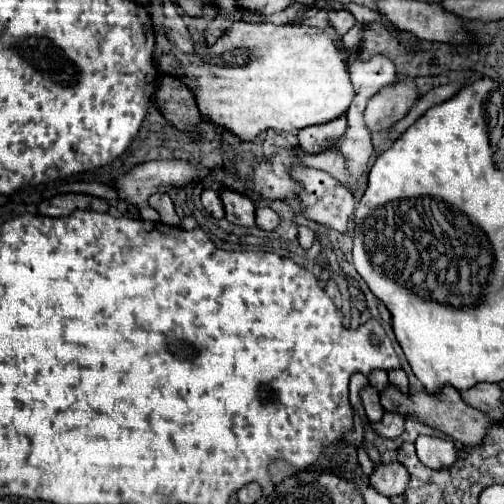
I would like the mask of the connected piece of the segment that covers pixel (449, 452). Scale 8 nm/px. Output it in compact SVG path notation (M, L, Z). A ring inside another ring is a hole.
M419 435L415 441L417 447L417 457L423 465L429 469L445 469L453 467L457 461L457 447L453 441L441 439L441 437L429 437L429 435Z

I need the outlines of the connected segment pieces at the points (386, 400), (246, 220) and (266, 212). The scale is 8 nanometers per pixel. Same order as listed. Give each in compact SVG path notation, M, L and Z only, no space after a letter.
M389 385L387 389L381 391L381 405L385 411L391 411L391 413L401 413L401 415L409 415L409 417L415 417L415 419L421 419L425 421L427 425L447 433L457 445L463 445L463 447L477 447L483 443L483 435L487 435L487 431L491 429L491 425L495 425L497 421L493 421L487 413L467 405L461 397L461 393L447 385L439 395L427 395L427 393L417 393L417 395L405 395L401 393L397 387Z
M223 187L221 189L221 201L225 207L225 217L231 223L243 225L243 227L255 225L255 203L249 197L239 195L237 191L227 191Z
M257 207L257 227L273 231L281 223L281 217L271 207Z

